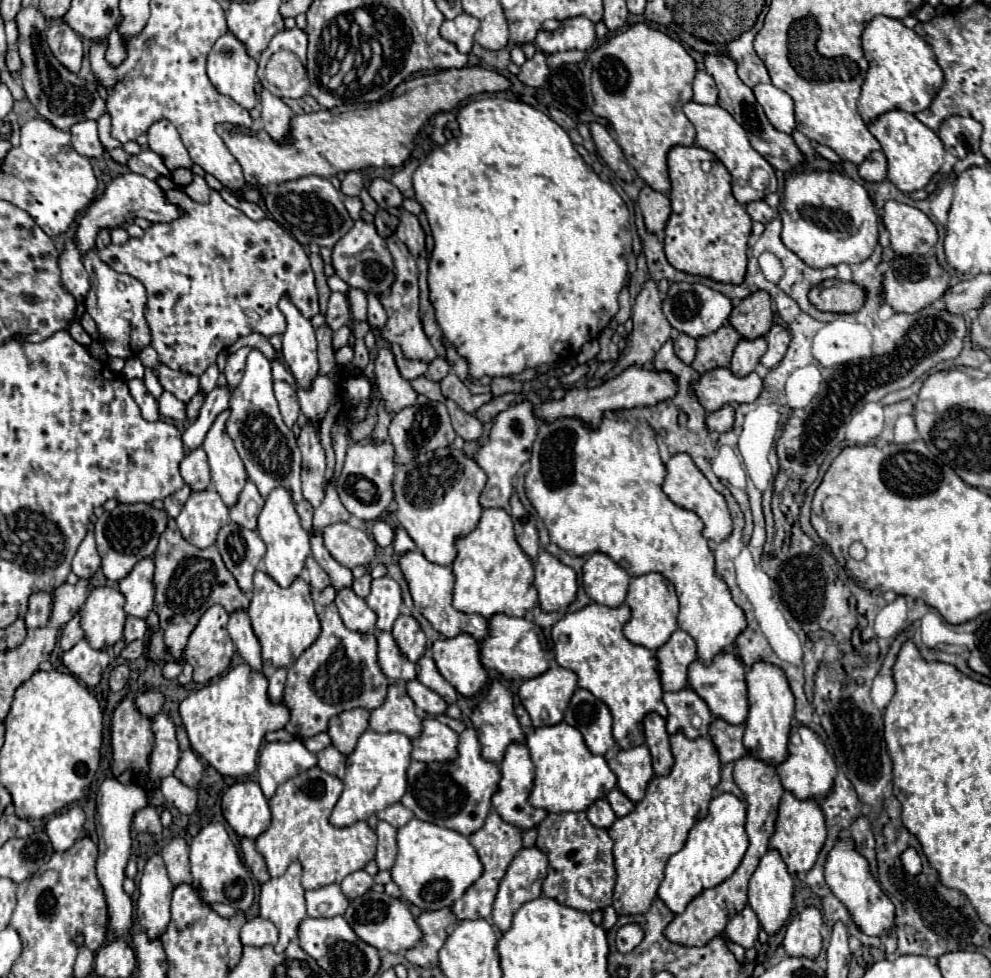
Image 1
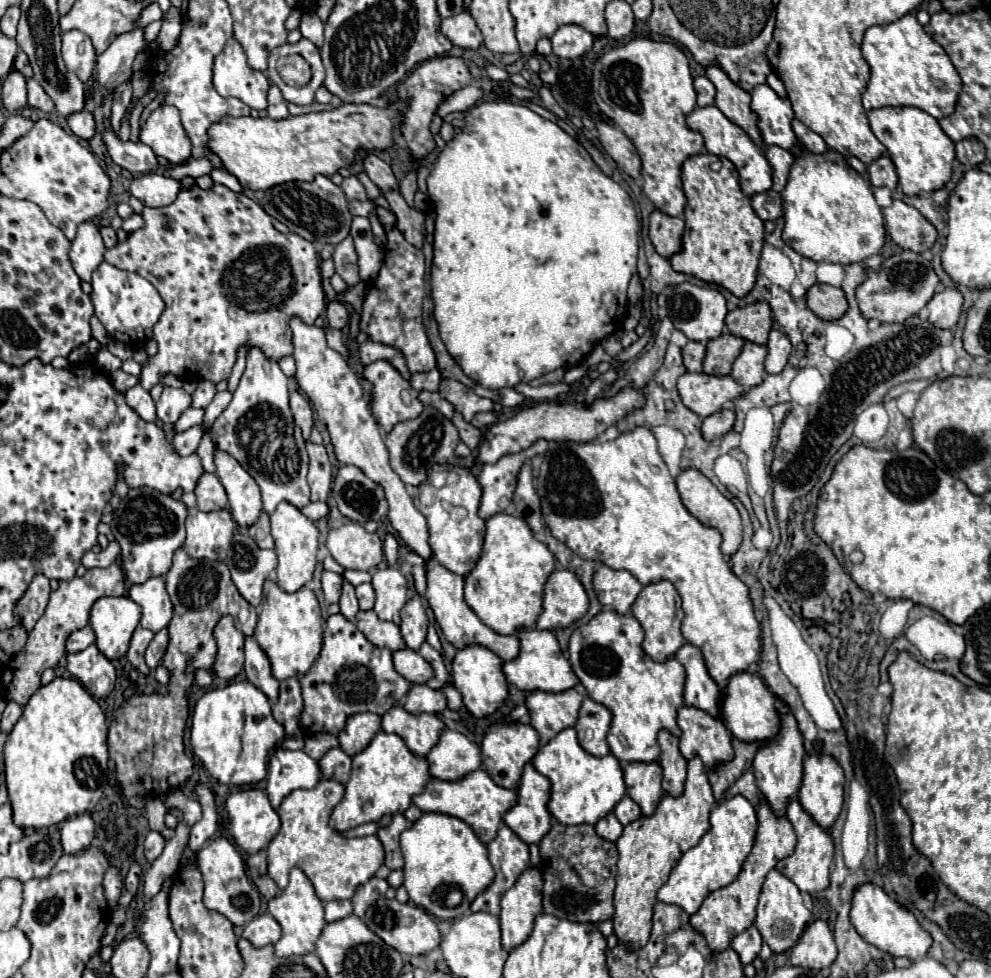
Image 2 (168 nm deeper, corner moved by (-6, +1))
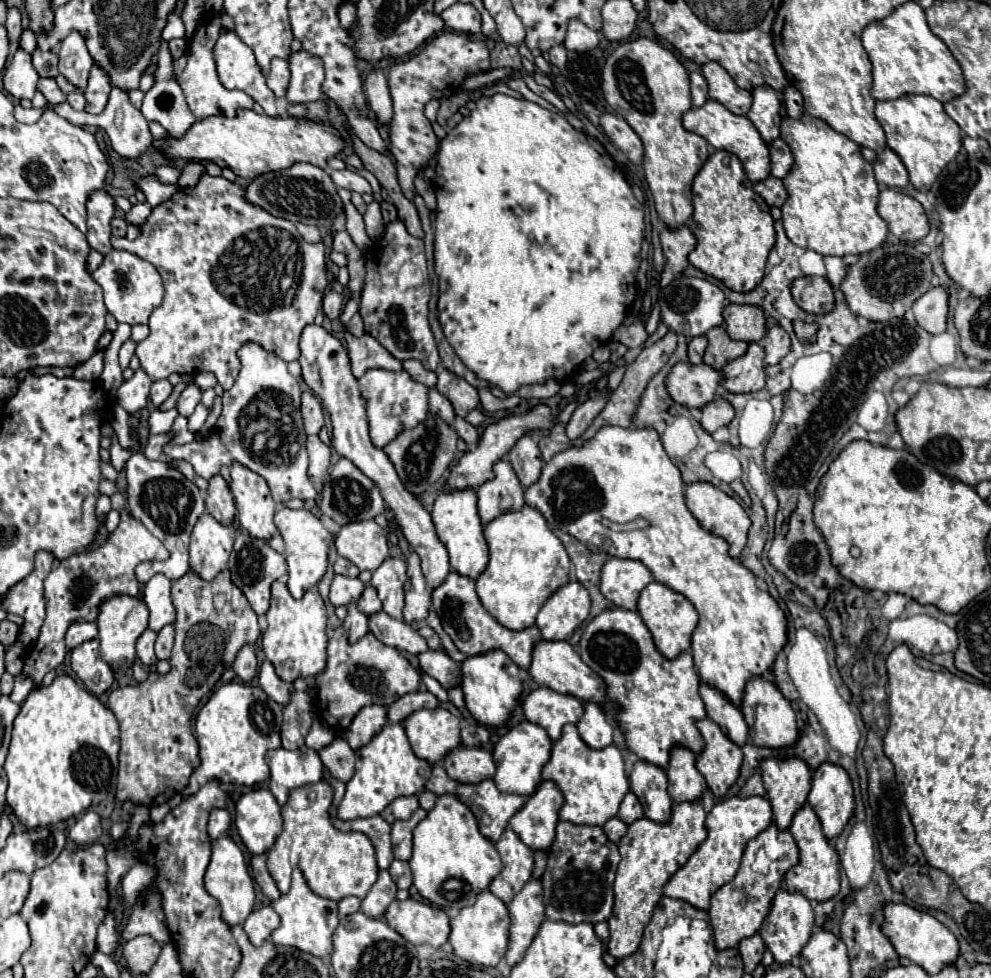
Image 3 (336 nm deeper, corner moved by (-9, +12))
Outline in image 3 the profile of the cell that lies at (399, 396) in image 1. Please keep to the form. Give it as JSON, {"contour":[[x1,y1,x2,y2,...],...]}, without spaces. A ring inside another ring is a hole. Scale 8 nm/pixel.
{"contour":[[371,369,359,379,359,391,361,397,367,403,367,419,369,419,369,435,375,447,383,449,399,431,417,427,427,419,429,413,429,401,427,393,429,389,421,383,415,383,405,371,385,371,385,369]]}

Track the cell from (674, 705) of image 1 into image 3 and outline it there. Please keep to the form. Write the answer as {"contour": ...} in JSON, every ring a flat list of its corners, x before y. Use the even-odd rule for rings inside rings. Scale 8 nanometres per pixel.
{"contour":[[711,719,699,721,697,727,705,739,705,749,697,755,697,769,705,777,711,793,723,797,739,779,743,763,741,747,727,739]]}

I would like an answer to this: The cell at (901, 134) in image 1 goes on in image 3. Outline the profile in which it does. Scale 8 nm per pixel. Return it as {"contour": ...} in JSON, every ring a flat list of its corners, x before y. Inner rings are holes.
{"contour":[[905,95,895,101,877,101,875,117,887,135,887,147,893,149,907,167,913,187,931,187,961,149,963,133,959,125,945,113,943,105,929,95]]}

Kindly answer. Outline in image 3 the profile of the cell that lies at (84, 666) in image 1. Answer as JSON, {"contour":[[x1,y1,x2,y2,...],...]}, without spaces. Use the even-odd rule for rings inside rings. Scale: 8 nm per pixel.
{"contour":[[91,639,71,651,71,669,81,679,83,687,99,697,103,695,115,681,111,667,99,655,99,641]]}

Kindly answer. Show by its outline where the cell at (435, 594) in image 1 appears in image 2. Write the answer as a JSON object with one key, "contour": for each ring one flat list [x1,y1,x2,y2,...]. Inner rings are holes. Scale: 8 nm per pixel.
{"contour":[[430,558,426,564,426,582,428,582,428,590,426,590,426,598,428,604,434,612,434,618,440,626,440,630,444,632,446,640,454,646,454,648,466,648,470,644,480,644,486,646,488,650,492,650,494,654,498,654,502,660,514,658,518,654,518,638,516,636,502,636,494,630,490,630,486,624,480,622,480,618,472,612,472,608,464,602,464,578,446,570,440,562,436,562,436,558]]}

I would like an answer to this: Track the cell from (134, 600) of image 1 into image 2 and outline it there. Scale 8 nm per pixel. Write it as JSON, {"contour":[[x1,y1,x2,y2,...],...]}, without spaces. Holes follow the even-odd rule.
{"contour":[[152,576,148,578,148,582,142,584,132,584,128,596,142,608,142,618,140,618,142,628,158,632,166,628,168,622,172,620,172,604,164,588,162,576]]}

